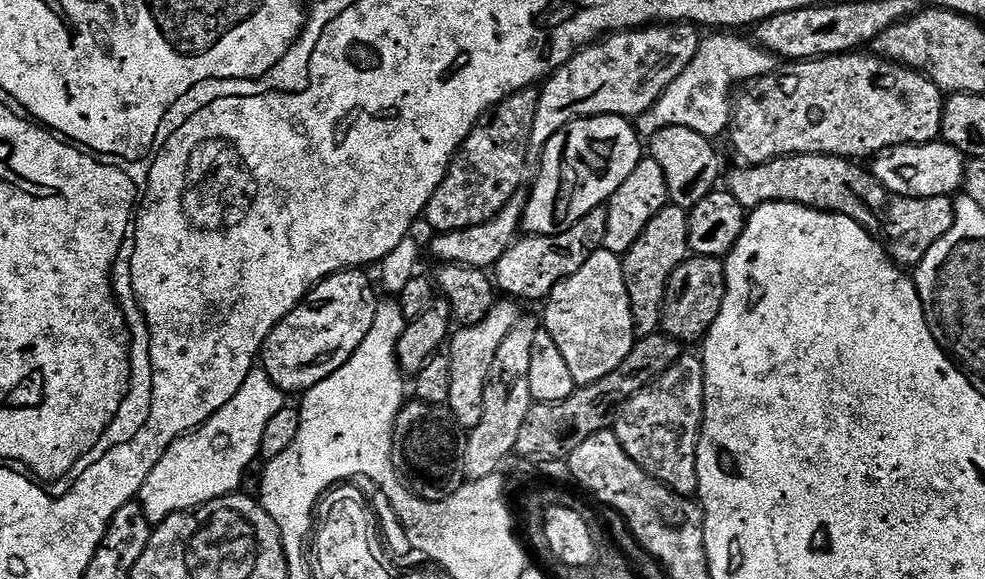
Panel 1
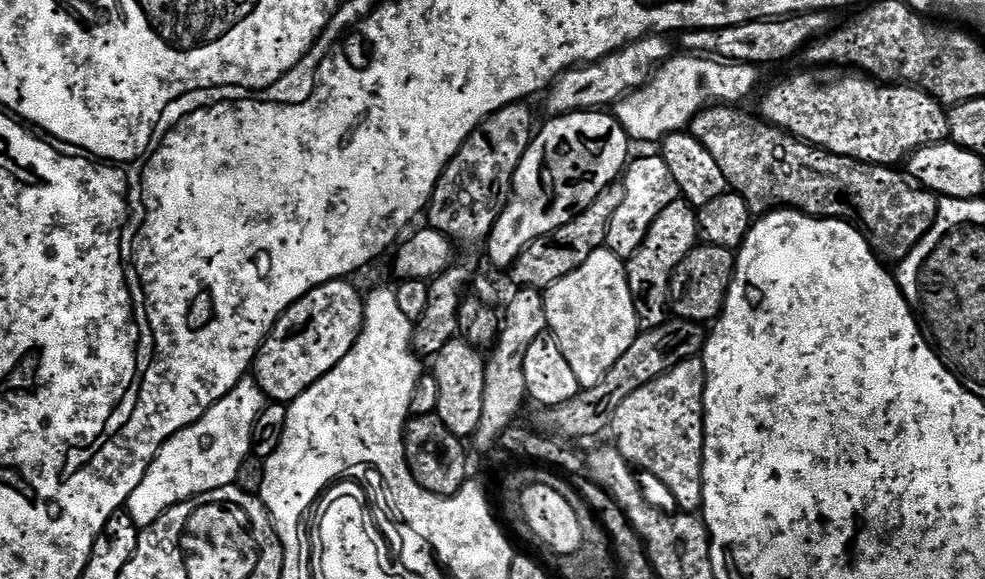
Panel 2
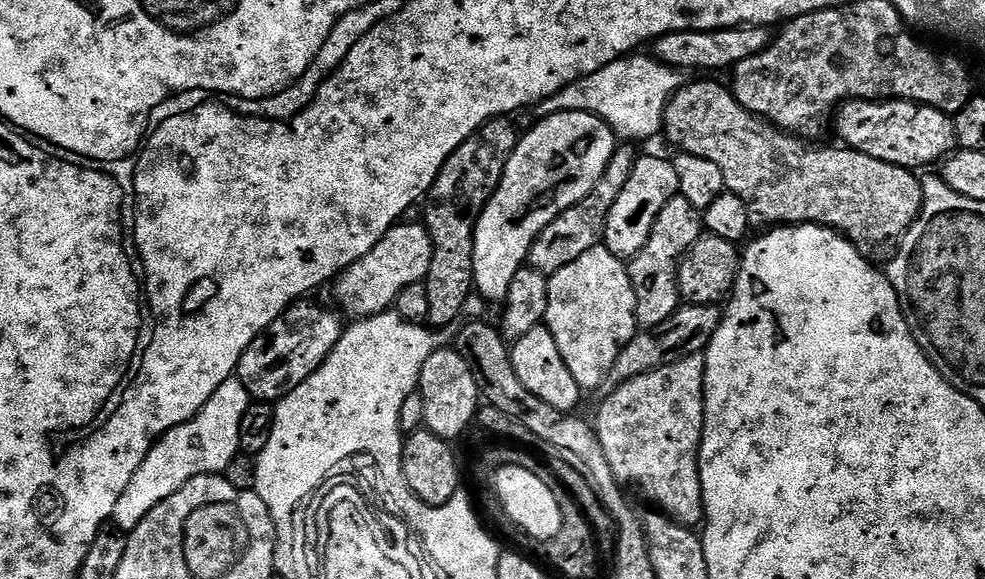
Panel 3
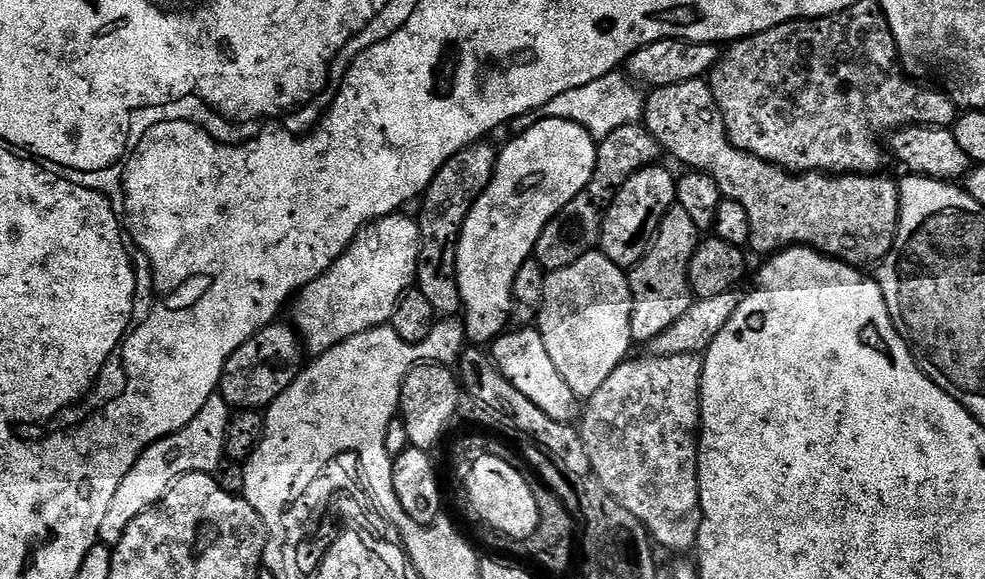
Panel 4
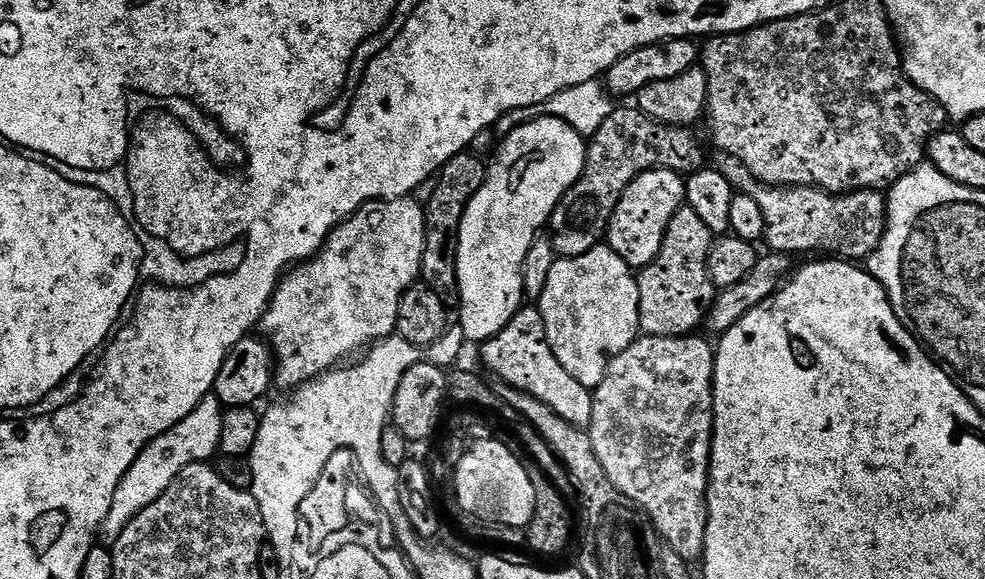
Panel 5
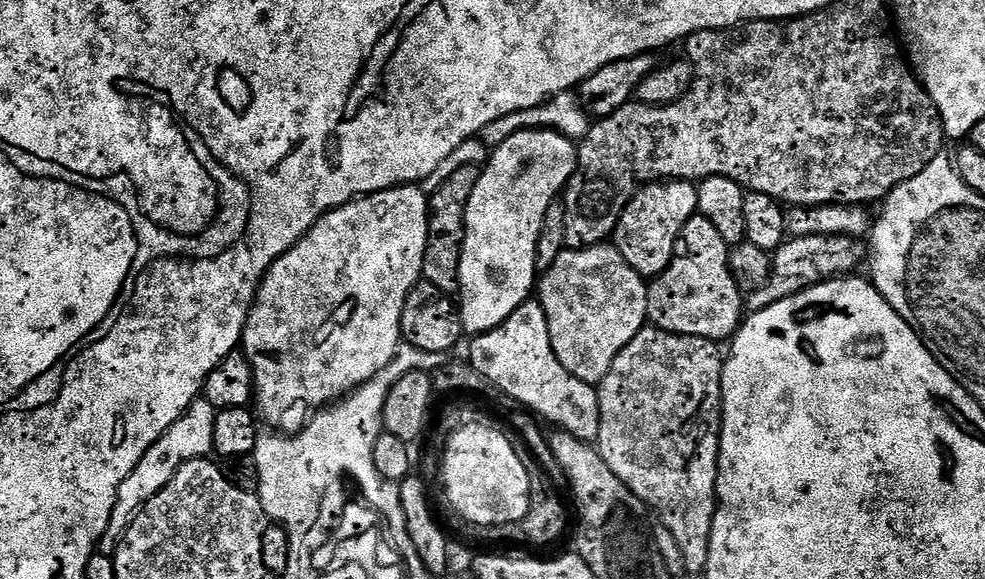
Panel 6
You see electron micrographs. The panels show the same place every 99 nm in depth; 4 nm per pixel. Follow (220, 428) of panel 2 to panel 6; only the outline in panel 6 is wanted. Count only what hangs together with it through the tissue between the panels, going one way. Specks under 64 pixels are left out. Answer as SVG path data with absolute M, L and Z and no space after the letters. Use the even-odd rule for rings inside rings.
M196 399L180 415L178 422L174 422L174 426L166 429L158 438L158 442L154 442L154 446L150 446L150 450L146 450L146 454L142 454L142 458L138 462L138 466L134 466L130 478L126 478L126 482L122 482L122 486L118 490L118 498L108 523L108 529L104 531L102 548L105 553L115 553L116 549L120 547L124 531L132 522L132 517L144 507L146 501L157 496L169 484L181 466L191 460L202 460L213 455L214 418L217 411L218 409L214 406L210 406L208 400Z

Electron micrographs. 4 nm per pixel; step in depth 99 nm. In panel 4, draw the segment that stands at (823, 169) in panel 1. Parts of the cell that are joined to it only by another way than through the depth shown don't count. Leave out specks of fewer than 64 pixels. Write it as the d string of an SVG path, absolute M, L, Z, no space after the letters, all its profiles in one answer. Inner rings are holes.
M707 79L687 80L653 87L647 95L643 123L659 141L663 151L677 156L692 170L705 170L725 185L736 187L735 195L748 205L752 223L751 247L764 254L775 254L793 246L813 246L825 250L854 266L868 266L883 256L891 257L900 229L900 185L885 174L829 174L819 170L797 174L763 160L753 152L737 148L728 130L728 121L720 107L718 93Z

